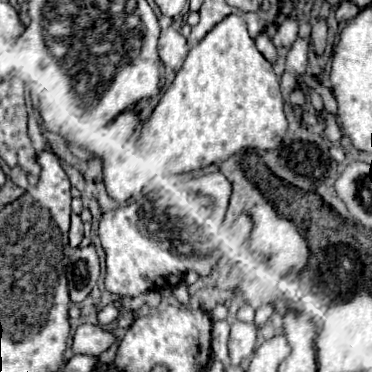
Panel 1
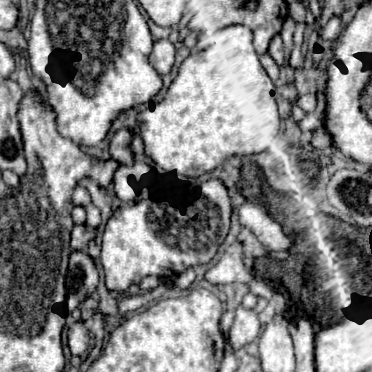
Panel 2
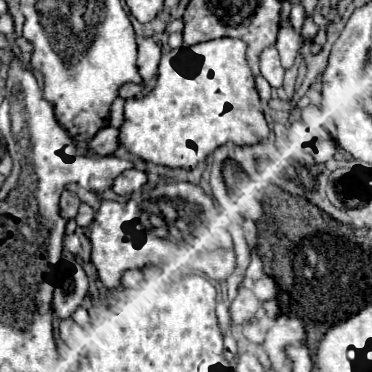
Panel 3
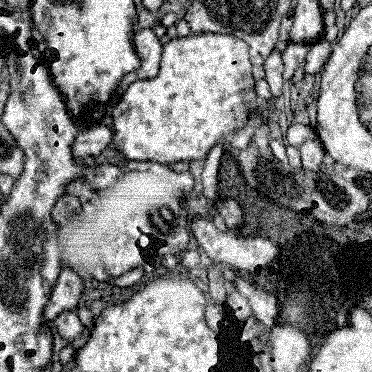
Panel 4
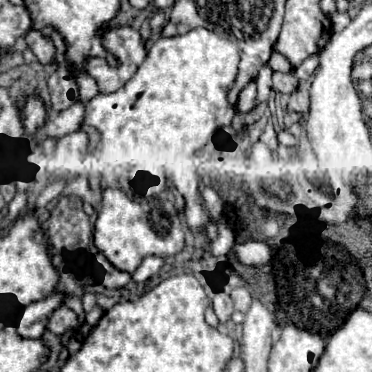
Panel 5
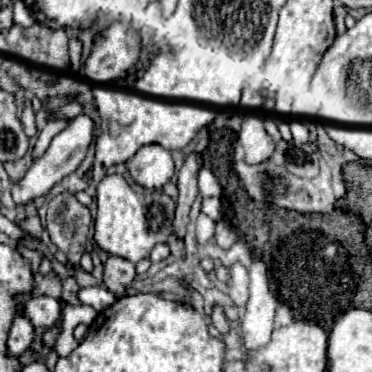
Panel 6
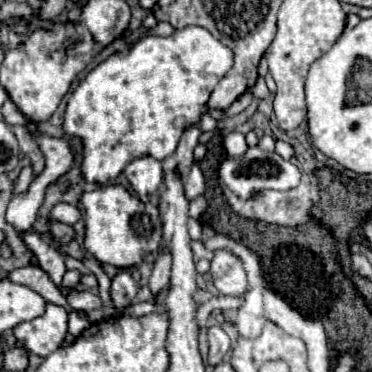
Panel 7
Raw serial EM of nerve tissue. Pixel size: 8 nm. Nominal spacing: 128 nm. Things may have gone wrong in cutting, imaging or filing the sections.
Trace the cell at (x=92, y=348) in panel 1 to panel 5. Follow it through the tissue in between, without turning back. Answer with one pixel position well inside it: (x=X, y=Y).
(x=62, y=320)

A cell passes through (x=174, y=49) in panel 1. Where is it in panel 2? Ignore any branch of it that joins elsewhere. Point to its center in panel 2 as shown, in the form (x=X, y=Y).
(x=163, y=56)

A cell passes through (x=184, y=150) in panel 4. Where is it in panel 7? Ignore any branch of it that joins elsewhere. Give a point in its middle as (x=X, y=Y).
(x=137, y=104)

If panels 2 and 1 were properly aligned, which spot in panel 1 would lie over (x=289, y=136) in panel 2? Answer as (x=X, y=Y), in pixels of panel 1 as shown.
(x=290, y=131)

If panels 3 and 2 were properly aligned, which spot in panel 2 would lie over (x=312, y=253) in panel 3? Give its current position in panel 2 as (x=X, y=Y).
(x=309, y=261)

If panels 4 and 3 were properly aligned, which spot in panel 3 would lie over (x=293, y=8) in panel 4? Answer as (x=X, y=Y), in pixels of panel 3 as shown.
(x=287, y=12)

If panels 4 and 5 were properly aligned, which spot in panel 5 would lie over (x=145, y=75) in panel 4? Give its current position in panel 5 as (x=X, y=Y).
(x=140, y=75)

